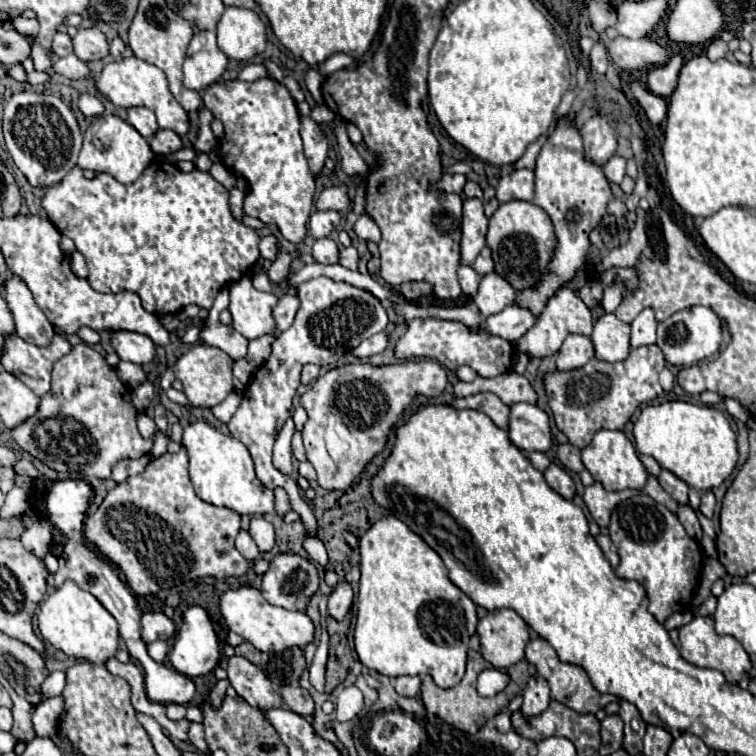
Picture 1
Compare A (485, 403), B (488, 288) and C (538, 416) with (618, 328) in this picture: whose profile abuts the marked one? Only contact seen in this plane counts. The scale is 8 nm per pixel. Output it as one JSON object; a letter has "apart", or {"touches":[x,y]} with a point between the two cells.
{"A":"apart","B":"apart","C":"apart"}

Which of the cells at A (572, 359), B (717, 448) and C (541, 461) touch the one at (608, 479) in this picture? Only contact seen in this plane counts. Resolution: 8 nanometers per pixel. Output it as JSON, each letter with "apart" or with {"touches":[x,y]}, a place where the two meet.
{"A":"apart","B":{"touches":[635,447]},"C":"apart"}

